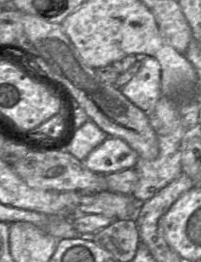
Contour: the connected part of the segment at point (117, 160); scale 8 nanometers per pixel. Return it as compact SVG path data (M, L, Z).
M108 136L88 154L83 163L88 170L107 175L134 168L138 159L138 153L124 140Z

